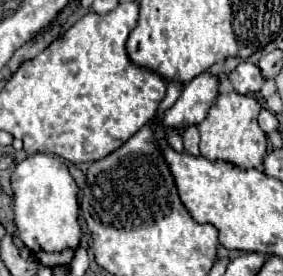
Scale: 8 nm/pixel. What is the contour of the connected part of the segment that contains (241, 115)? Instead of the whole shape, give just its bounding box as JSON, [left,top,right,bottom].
[197,92,267,170]

